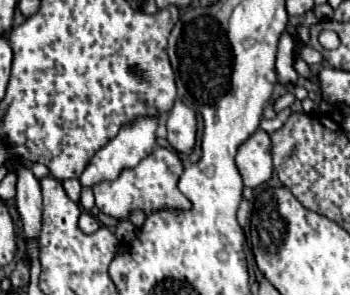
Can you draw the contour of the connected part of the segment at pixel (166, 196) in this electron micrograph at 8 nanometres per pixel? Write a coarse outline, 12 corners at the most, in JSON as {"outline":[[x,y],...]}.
{"outline":[[155,148],[117,180],[93,186],[97,208],[131,212],[189,210],[179,192],[177,152]]}

